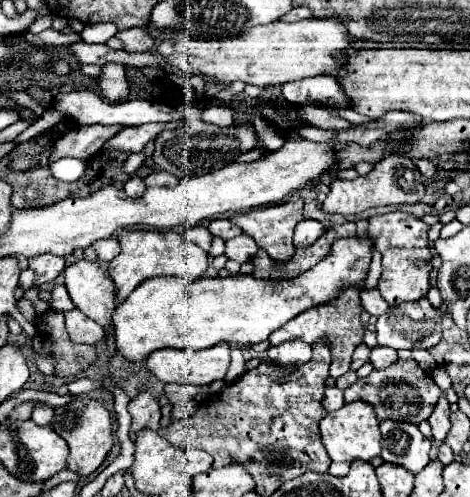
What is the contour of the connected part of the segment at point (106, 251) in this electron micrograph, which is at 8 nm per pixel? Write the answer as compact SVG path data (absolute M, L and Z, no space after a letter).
M108 238L108 240L96 240L92 244L92 248L96 250L96 256L98 260L104 260L104 262L110 262L118 252L120 252L120 246L114 238Z

